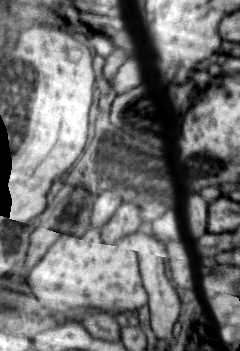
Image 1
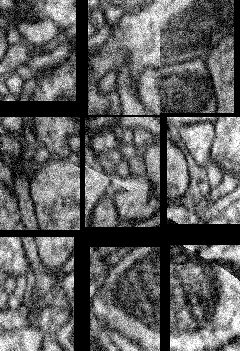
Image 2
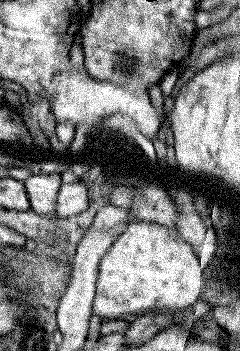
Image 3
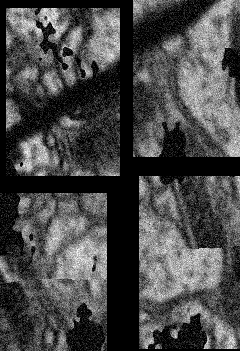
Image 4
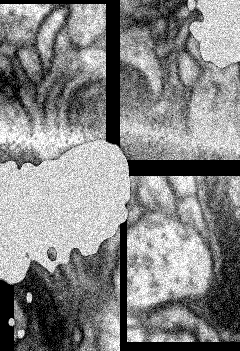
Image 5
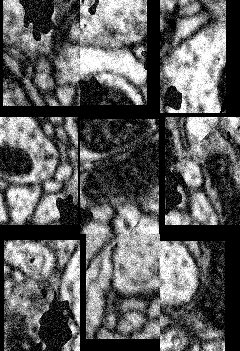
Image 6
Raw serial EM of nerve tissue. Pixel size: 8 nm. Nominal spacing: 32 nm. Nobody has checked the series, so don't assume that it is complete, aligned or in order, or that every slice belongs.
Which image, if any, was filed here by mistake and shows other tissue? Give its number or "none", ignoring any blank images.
2

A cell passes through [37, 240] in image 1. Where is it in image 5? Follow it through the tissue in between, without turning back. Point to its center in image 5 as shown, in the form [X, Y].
[189, 210]

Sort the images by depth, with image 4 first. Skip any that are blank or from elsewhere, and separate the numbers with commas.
4, 5, 6, 3, 1

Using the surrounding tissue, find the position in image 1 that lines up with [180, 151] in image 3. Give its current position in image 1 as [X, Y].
[84, 99]

